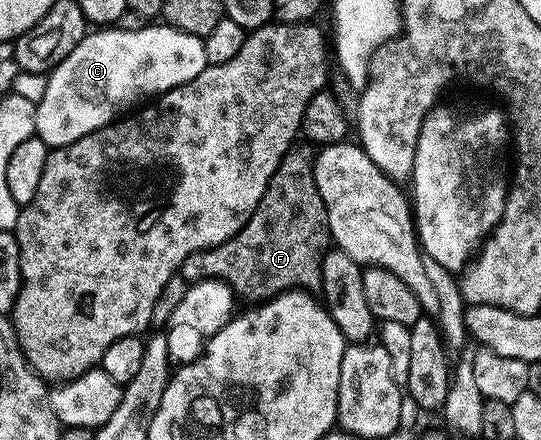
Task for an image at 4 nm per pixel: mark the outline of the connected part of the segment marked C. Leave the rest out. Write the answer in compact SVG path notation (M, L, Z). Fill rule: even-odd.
M151 22L137 30L107 26L102 30L88 31L69 58L62 60L47 76L44 97L35 105L35 135L47 143L48 149L77 142L77 138L85 138L85 134L112 123L124 110L134 109L148 98L158 98L164 92L197 78L207 66L203 40L176 28L168 28L163 22Z

